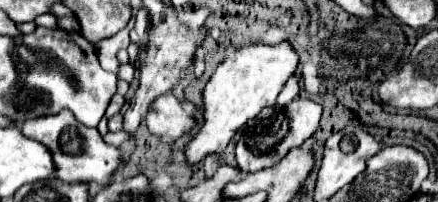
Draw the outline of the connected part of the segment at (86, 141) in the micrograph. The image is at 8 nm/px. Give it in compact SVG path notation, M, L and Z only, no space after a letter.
M64 109L62 113L56 113L56 115L50 115L50 117L36 117L36 119L28 119L24 121L22 125L22 133L34 141L40 141L44 143L46 147L50 147L50 151L54 153L54 163L56 163L56 177L62 179L64 183L90 183L90 181L96 181L100 185L108 185L114 177L114 171L122 165L122 149L120 147L114 147L114 145L108 145L100 131L96 127L86 127L82 123L76 121L74 113L70 113L68 109Z

